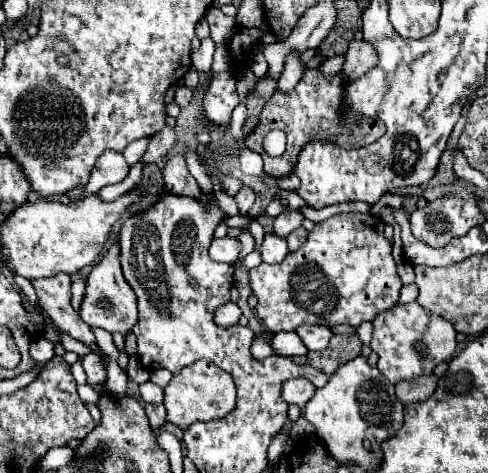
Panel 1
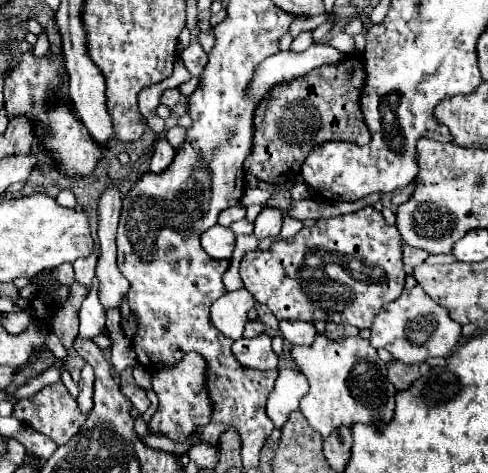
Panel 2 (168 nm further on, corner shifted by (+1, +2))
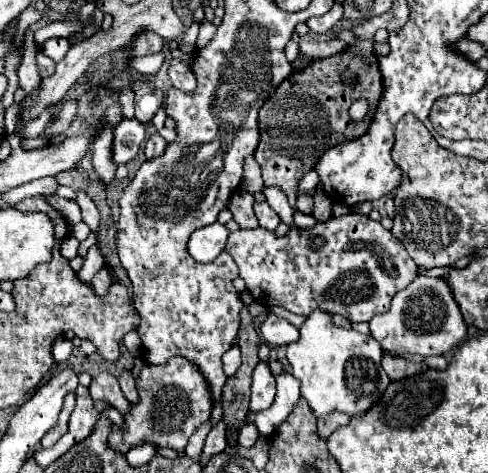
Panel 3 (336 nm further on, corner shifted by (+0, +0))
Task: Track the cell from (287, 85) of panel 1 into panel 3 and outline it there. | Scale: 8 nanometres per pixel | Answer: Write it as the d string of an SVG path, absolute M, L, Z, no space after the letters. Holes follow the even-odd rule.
M335 3L327 15L313 17L313 19L307 21L307 25L309 25L311 33L315 33L315 35L325 35L325 33L327 33L327 31L341 19L341 15L343 15L341 3Z

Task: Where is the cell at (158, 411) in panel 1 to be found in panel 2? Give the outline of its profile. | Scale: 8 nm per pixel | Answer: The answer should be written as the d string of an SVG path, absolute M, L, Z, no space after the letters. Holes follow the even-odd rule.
M120 385L120 391L124 393L124 397L128 401L132 401L132 405L138 409L138 413L144 413L148 409L150 401L148 401L146 393L138 385Z

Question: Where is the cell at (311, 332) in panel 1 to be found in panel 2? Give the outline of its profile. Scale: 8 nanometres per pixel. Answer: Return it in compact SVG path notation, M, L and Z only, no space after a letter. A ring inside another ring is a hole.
M280 321L278 329L292 345L310 345L316 335L314 325L308 321Z

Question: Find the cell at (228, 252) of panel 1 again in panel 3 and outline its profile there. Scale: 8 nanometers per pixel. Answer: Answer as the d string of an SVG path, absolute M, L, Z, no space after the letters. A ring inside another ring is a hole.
M221 223L201 227L201 229L193 231L193 235L189 239L189 253L199 263L209 263L225 249L227 237L229 237L229 229Z

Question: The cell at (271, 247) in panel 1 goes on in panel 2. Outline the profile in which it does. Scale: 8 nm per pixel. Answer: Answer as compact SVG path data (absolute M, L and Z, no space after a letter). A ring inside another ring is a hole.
M264 207L266 211L260 211L260 215L254 221L254 235L258 239L274 237L278 239L280 227L282 227L282 213L276 211L274 207Z

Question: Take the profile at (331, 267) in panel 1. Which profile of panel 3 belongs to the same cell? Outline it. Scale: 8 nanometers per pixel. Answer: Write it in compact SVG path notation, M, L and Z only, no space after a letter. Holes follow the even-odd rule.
M351 211L339 219L327 219L311 229L291 227L283 237L275 237L271 231L261 227L239 229L229 235L225 251L235 259L239 275L245 279L247 291L257 303L265 307L283 307L297 315L309 315L315 309L321 309L329 315L343 315L351 323L369 321L377 313L389 311L393 295L405 289L417 277L417 265L413 259L409 259L409 253L405 247L401 247L401 241L379 221L373 221L357 211Z

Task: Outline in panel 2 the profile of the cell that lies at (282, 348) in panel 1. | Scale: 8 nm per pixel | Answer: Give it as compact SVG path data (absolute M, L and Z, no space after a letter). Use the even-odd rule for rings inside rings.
M266 333L256 335L252 339L238 339L232 345L232 353L238 359L242 367L254 367L254 369L276 369L278 367L278 355L270 347L270 337Z

